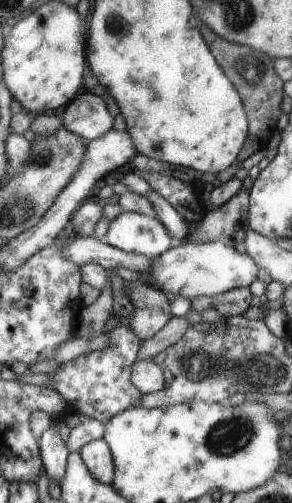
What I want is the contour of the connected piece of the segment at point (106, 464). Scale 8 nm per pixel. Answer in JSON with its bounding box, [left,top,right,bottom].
[77,439,114,486]

